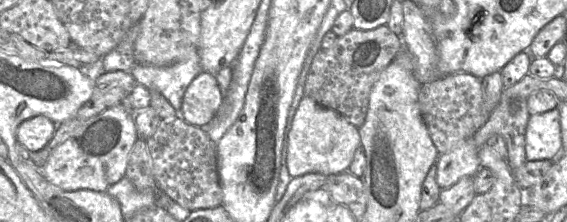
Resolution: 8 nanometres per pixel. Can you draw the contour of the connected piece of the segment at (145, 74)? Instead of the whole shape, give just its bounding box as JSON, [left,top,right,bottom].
[129,50,200,112]

